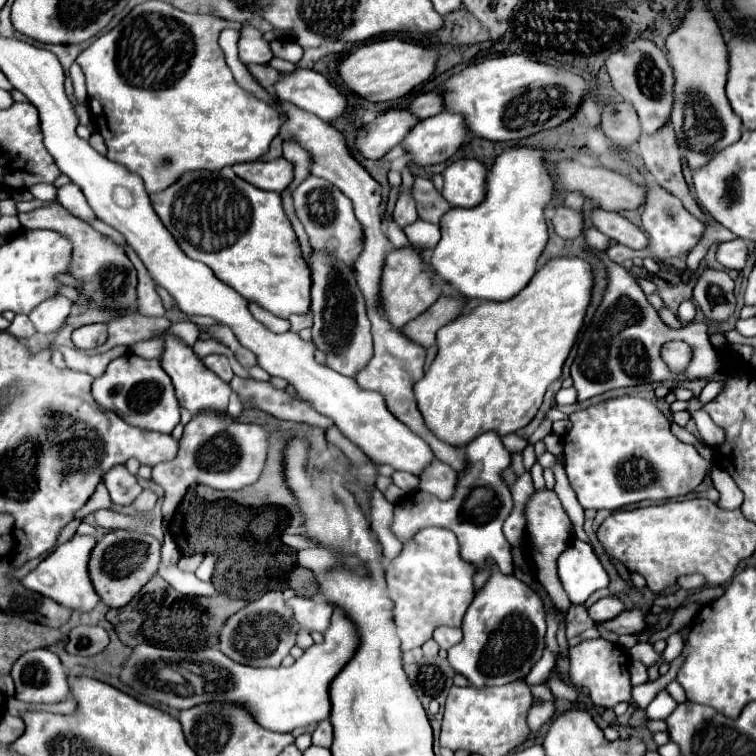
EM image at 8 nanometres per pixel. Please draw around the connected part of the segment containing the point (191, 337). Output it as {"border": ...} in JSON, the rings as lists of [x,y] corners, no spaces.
{"border":[[[174,323],[170,327],[170,333],[180,337],[188,345],[194,345],[196,339],[198,339],[198,327],[194,323]]]}

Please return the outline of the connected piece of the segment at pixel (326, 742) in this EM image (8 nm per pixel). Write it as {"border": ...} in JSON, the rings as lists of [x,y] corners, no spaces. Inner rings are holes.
{"border":[[[328,719],[320,721],[316,731],[312,733],[312,745],[320,745],[320,747],[330,747],[332,745],[332,725]]]}

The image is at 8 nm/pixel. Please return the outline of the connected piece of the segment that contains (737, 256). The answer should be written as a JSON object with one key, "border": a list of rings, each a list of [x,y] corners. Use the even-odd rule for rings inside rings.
{"border":[[[734,239],[734,241],[726,241],[718,245],[716,251],[716,259],[728,267],[728,269],[742,269],[746,259],[748,259],[748,247],[746,241],[742,239]]]}

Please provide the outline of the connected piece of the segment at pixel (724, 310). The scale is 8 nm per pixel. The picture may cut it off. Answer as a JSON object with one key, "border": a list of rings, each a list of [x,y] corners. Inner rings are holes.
{"border":[[[704,269],[694,285],[694,299],[710,321],[724,321],[734,313],[734,281],[722,269]]]}

